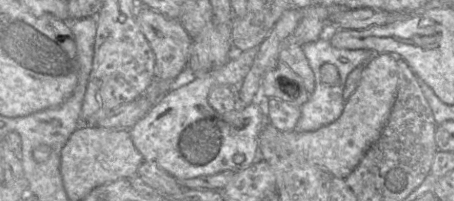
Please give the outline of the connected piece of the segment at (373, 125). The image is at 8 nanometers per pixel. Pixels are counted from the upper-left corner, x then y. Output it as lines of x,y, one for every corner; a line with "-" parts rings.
387,53
374,55
363,66
359,83
346,101
341,116
312,132
280,131
277,136
278,153
302,156
308,163
328,171
333,178
345,179
379,139
395,102
397,84
396,57

